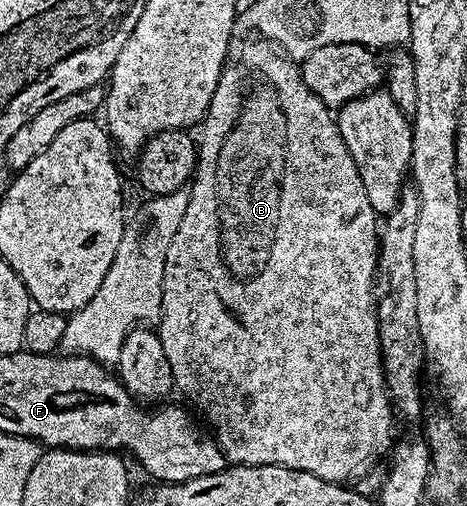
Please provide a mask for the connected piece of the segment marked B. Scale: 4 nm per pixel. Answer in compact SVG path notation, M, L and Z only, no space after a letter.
M257 37L254 43L245 43L230 54L221 68L201 129L197 170L188 188L187 213L183 213L183 221L179 221L179 229L165 251L163 269L159 334L176 390L181 390L205 414L204 422L213 426L212 434L230 464L286 467L311 473L329 483L344 480L348 471L355 470L380 447L388 448L394 438L395 408L385 387L385 370L381 368L377 305L373 301L379 216L371 209L371 201L367 201L367 189L363 189L355 161L351 161L351 153L343 145L334 112L307 89L301 80L300 66L264 38Z

